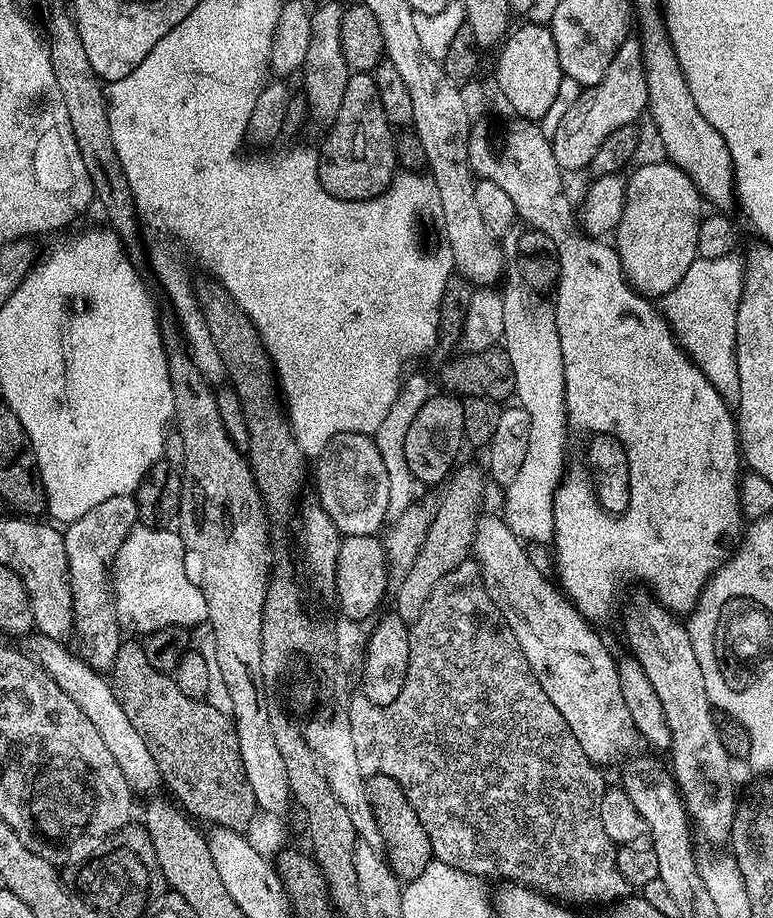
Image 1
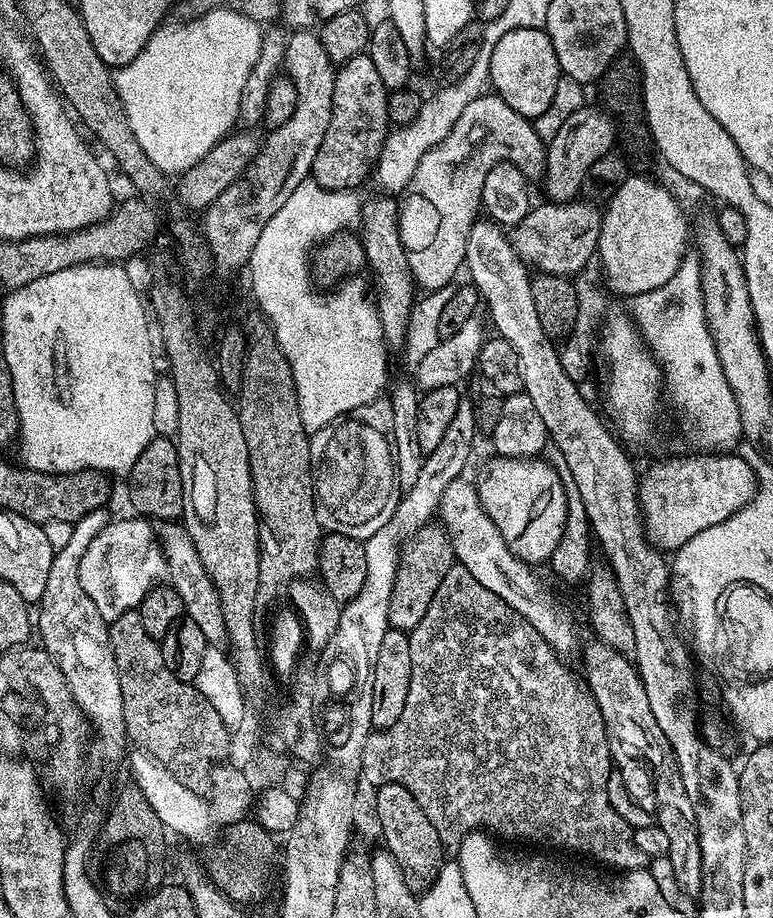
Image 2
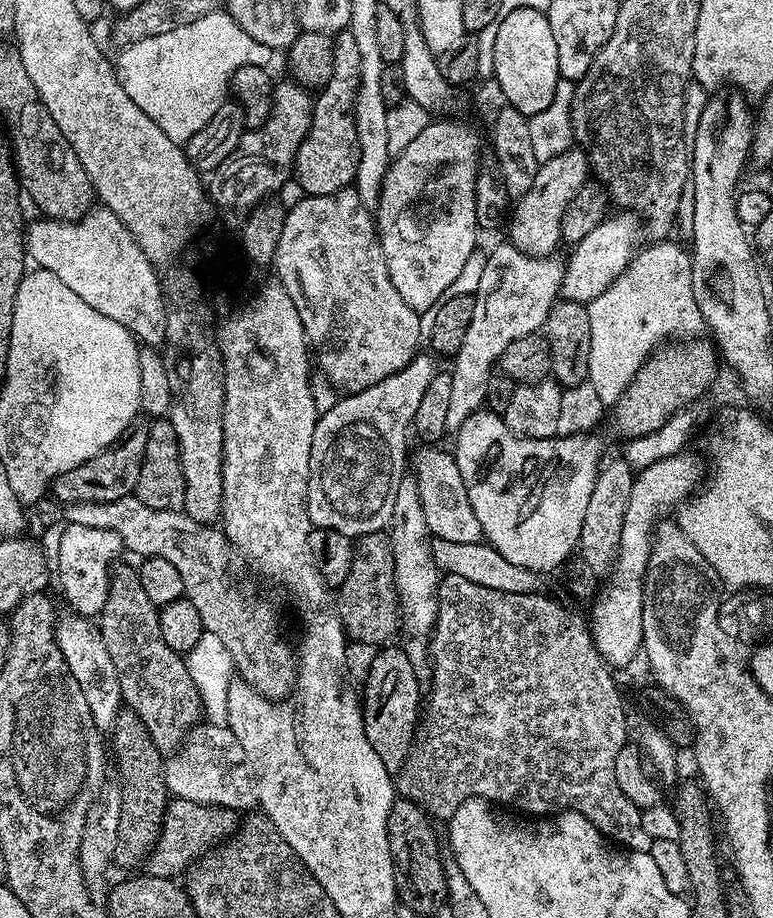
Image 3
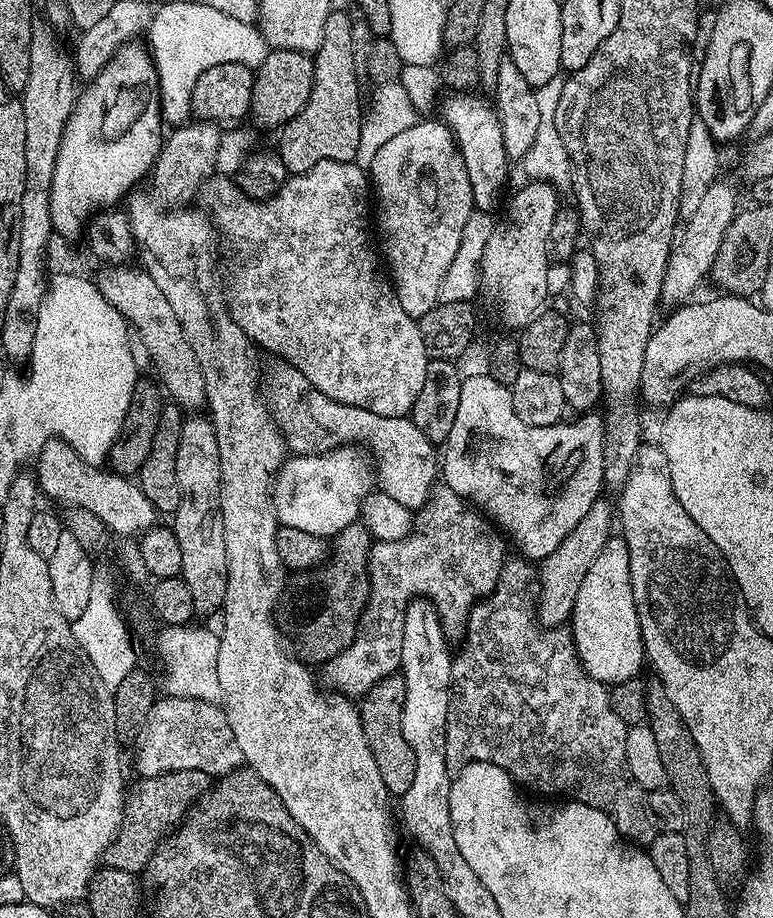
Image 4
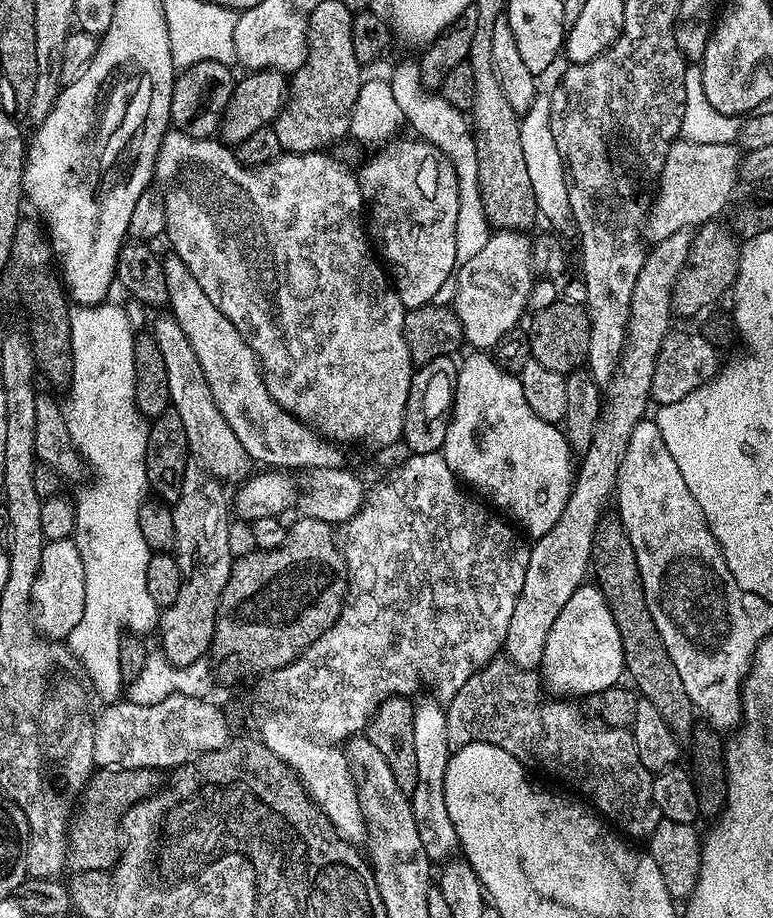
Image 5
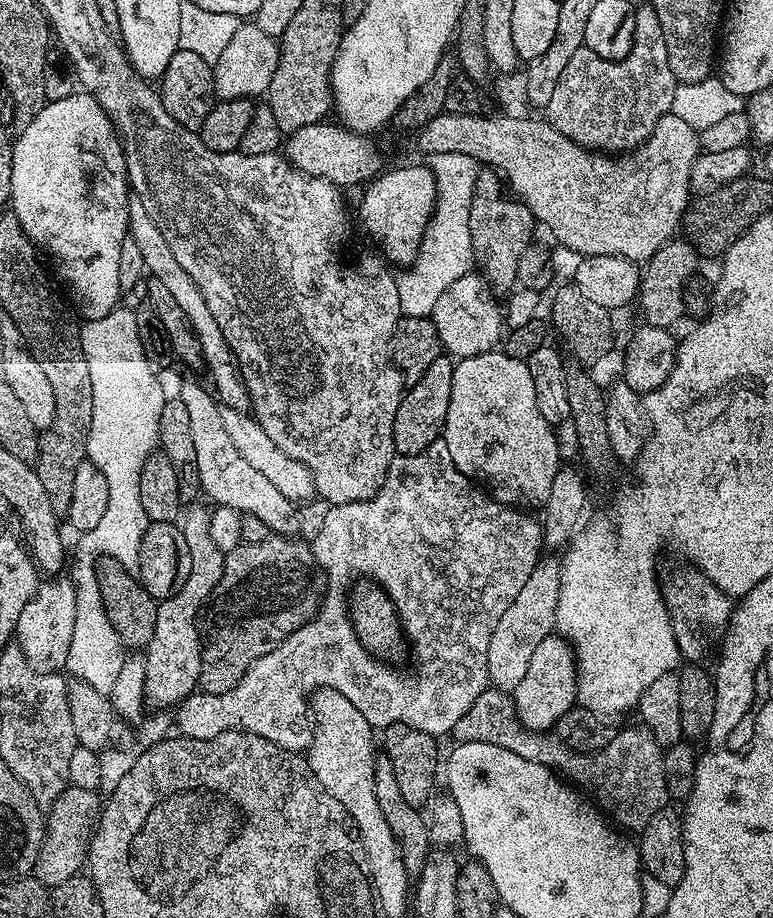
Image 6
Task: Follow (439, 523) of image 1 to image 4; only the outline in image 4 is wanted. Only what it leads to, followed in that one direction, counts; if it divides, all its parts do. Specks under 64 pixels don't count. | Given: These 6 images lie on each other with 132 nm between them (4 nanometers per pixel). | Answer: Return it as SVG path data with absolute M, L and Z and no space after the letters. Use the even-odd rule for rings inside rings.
M363 523L346 526L334 538L334 547L323 566L315 569L313 580L296 588L296 612L300 621L296 624L295 651L301 661L309 666L322 666L344 652L356 636L356 626L368 601L368 555L374 537Z

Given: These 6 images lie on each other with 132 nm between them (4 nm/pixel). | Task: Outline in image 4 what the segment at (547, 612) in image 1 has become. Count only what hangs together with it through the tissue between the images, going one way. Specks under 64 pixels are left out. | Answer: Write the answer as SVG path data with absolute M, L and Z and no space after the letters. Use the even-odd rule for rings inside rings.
M276 362L269 372L267 369L262 384L262 395L284 435L289 453L316 456L331 448L363 446L374 457L379 491L390 494L394 502L402 502L407 508L424 507L438 480L438 448L408 416L379 416L365 408L334 402L334 398L326 398L294 365L283 362Z

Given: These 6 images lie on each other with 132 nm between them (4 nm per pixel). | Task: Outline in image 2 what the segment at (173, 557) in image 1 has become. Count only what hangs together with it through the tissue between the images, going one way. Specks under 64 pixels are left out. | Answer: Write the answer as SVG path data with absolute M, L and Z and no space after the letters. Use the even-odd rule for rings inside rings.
M113 519L100 531L98 538L86 546L86 554L82 554L78 570L82 590L90 594L90 602L98 606L98 614L109 622L127 612L137 611L148 591L168 576L168 561L160 547L157 529L147 519L135 519Z

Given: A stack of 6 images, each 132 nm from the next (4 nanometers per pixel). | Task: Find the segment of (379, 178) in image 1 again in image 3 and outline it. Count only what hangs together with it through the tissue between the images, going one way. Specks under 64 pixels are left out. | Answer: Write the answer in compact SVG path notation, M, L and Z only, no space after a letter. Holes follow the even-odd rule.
M347 30L335 33L334 74L326 86L315 93L312 106L310 130L298 146L294 180L300 183L304 196L325 196L349 187L355 181L358 170L360 147L358 146L358 130L354 104L360 85L362 57L358 54L358 46L354 34Z

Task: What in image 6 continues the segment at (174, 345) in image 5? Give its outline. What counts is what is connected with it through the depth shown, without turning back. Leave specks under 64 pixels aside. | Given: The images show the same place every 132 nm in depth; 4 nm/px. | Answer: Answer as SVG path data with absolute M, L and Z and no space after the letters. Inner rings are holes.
M184 380L178 392L182 406L190 410L190 436L194 438L196 476L205 494L213 500L213 505L235 508L245 516L266 522L269 533L295 533L292 531L296 528L297 505L282 498L282 493L259 470L254 470L254 466L250 466L242 454L238 454L238 449L234 447L234 442L230 442L230 434L226 434L226 426L222 423L221 405L215 395L205 388L196 380Z

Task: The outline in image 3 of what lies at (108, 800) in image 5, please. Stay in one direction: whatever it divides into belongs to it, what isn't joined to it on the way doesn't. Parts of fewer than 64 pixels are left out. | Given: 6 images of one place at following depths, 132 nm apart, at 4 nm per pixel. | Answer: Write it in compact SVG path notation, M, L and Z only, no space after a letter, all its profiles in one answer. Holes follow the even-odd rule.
M173 799L164 811L164 826L146 861L147 875L171 880L179 877L179 872L187 873L205 852L227 840L237 827L238 816L233 809Z

